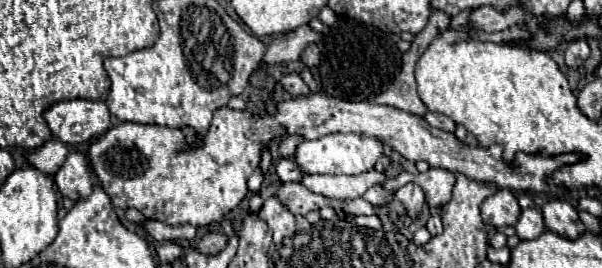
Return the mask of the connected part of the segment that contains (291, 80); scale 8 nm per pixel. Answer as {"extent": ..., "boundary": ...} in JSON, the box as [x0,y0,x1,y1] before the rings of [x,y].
{"extent":[280,73,310,97],"boundary":[[[288,73],[288,75],[284,75],[284,77],[280,79],[280,85],[282,85],[282,89],[288,91],[292,97],[308,95],[308,93],[310,93],[308,85],[306,85],[306,83],[302,81],[302,77],[296,75],[296,73]]]}

